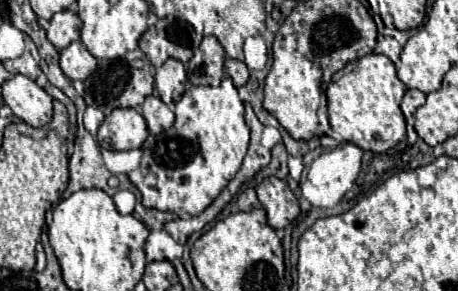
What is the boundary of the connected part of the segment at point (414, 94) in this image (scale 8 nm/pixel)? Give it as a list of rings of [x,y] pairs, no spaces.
[[[408,89],[406,95],[404,95],[404,99],[402,99],[402,113],[404,113],[404,117],[406,117],[406,119],[412,119],[412,117],[414,117],[414,111],[416,111],[420,105],[424,105],[424,101],[426,101],[426,95],[424,95],[422,91],[418,91],[418,89]]]

